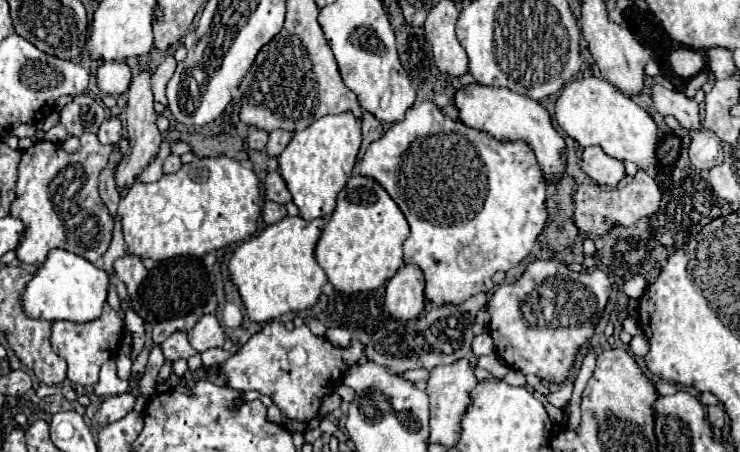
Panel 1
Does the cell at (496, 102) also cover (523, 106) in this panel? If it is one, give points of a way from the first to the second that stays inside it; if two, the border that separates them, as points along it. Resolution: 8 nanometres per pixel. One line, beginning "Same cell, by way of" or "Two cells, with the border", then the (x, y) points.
Same cell, by way of (518, 108)

